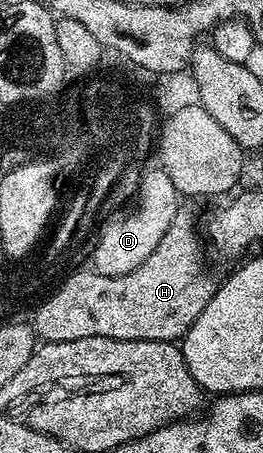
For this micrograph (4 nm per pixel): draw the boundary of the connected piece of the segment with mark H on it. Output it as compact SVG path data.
M186 208L179 209L178 215L172 220L172 224L168 224L168 232L164 232L160 244L156 244L156 252L152 252L152 256L148 256L148 260L144 260L144 264L140 264L140 268L132 268L132 272L128 272L124 276L104 276L93 268L87 270L78 270L75 274L70 274L58 286L55 294L50 294L38 306L38 311L34 314L32 325L34 333L42 342L59 342L60 340L81 340L83 336L108 336L112 340L156 340L177 343L188 332L188 328L192 328L192 324L196 320L196 316L200 316L200 312L204 312L204 308L208 304L208 300L212 300L216 289L216 278L206 271L206 266L202 263L202 246L204 250L204 242L200 237L200 230L194 227L194 214Z

